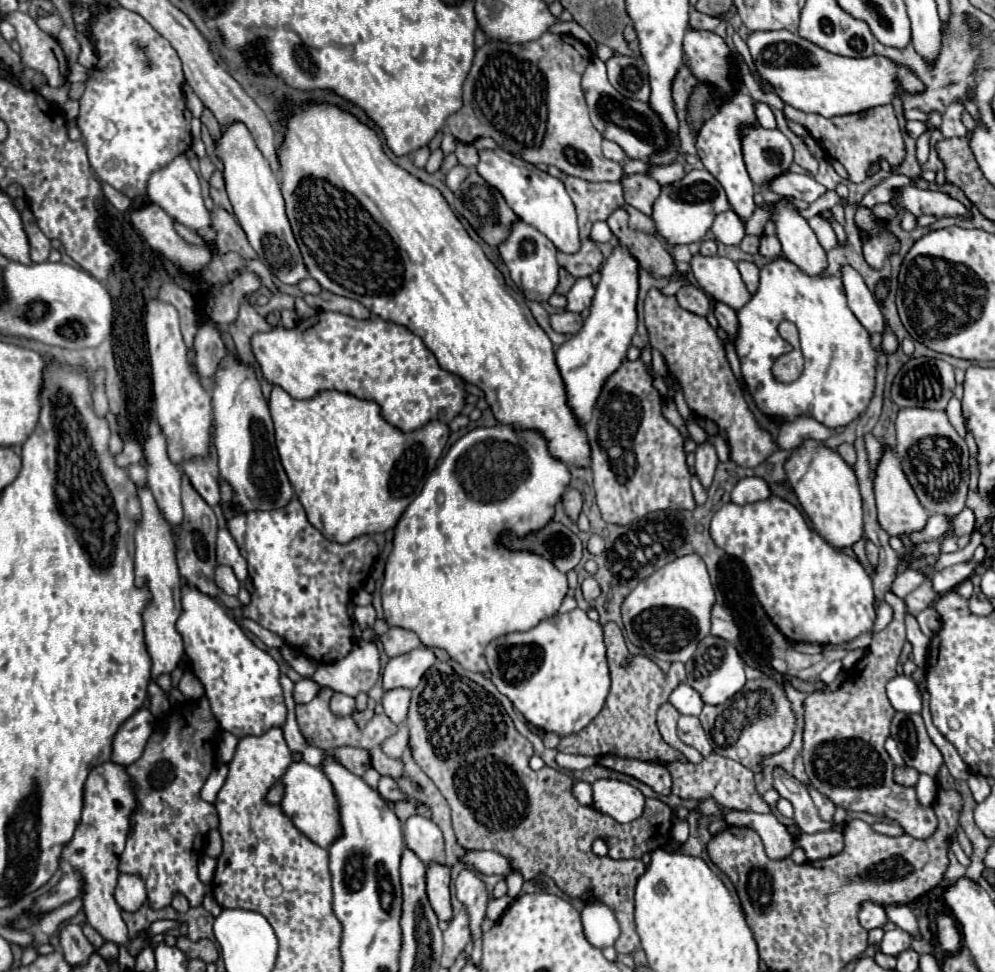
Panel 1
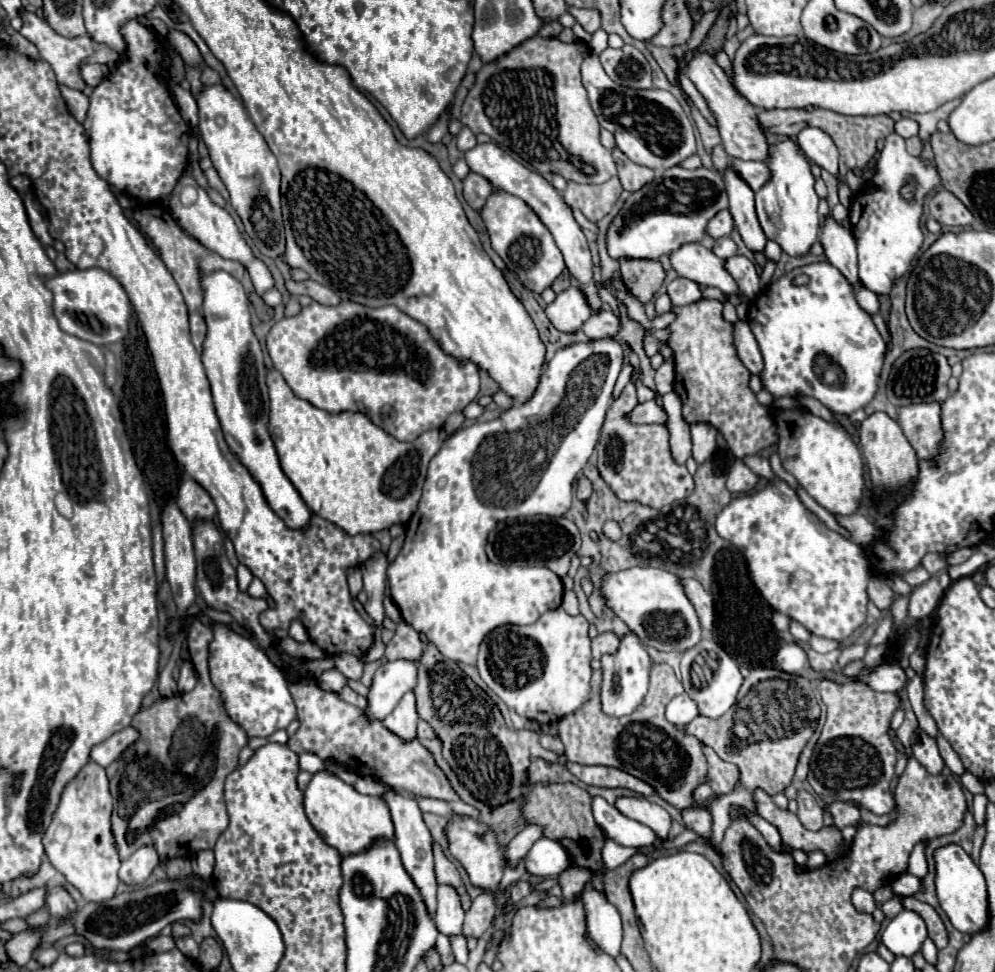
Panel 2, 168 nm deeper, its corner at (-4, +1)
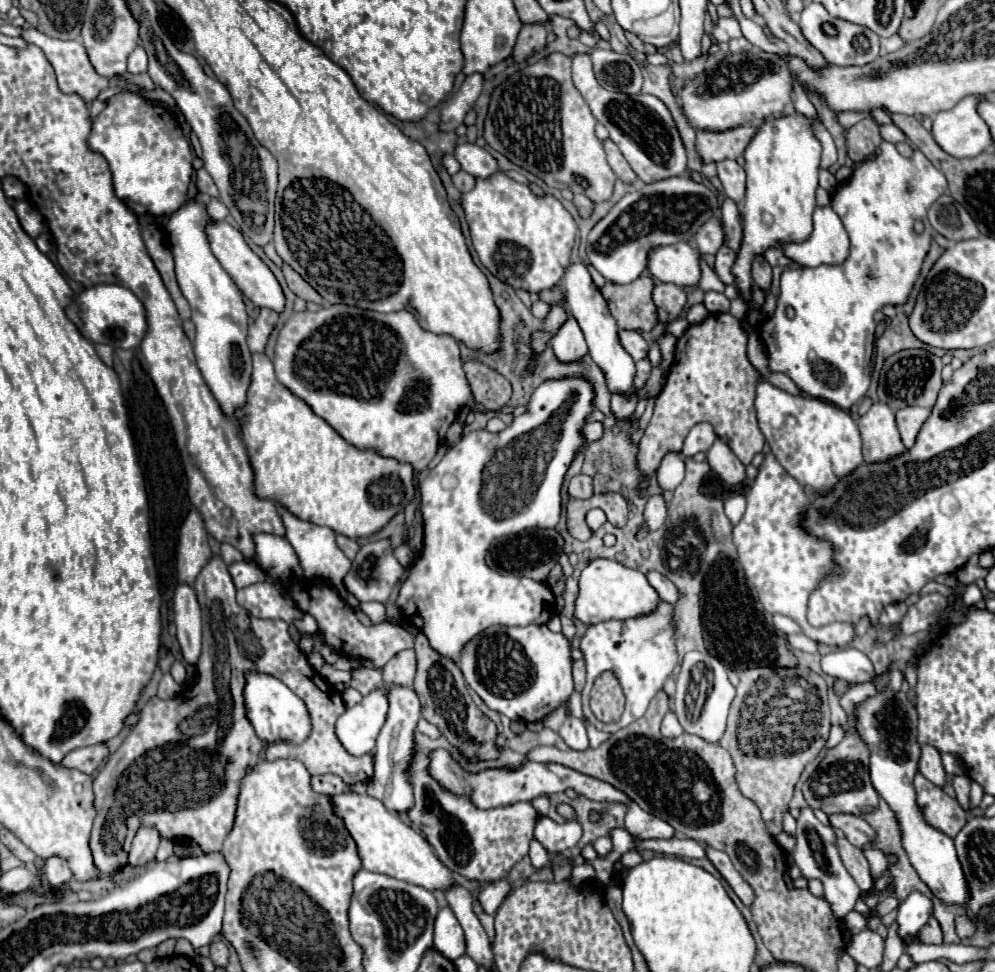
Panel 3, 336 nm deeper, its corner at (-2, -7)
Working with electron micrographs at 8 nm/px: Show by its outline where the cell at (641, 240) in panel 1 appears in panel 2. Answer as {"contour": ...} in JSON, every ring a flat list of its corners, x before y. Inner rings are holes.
{"contour":[[620,261,620,275,626,289,644,305,664,283,664,269,658,261]]}

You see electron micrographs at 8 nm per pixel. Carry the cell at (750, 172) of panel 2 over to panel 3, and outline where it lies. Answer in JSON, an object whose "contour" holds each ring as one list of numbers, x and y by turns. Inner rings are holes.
{"contour":[[720,161,716,165,718,165,718,177,722,181,726,197,740,203,746,191,746,171,736,161]]}

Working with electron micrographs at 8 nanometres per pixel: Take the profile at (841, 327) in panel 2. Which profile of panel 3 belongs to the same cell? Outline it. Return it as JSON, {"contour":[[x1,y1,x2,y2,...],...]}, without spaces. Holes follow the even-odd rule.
{"contour":[[884,141,884,143,880,145,880,149,882,149,880,155,876,155,874,159,862,161,862,163,858,163,858,165,854,167,852,179,850,179,848,183,844,183,844,185,838,185,838,189,836,189,836,193,834,193,834,199,832,199,834,211,836,211,838,217,842,219,842,225,844,225,844,229,848,231,848,237,850,237,850,257,848,257,848,261,846,261,844,265,820,265,820,267,814,267,814,269,812,269,812,267,786,269,786,271,782,273,782,279,780,279,782,291,780,291,780,297,778,297,778,301,776,301,776,309,774,309,772,317,762,317,762,319,758,321,758,325,756,325,758,337,760,337,760,341,762,341,764,347,766,347,768,369,770,369,770,373,784,373,784,375,788,375,788,377,798,385,798,389,800,389,804,395,810,395,810,397,814,397,814,399,822,399,822,401,832,403,832,405,836,405,836,407,840,407,840,409,844,409,844,411,848,411,852,405,860,403,860,401,864,399,868,387,870,387,872,355,874,355,874,329,876,329,876,325,874,325,874,313,880,311,884,305,900,305,900,303,904,303,904,301,908,299,908,295,910,295,910,291,912,291,912,287,914,287,914,281,916,281,918,275,920,275,920,267,922,267,922,261,924,261,924,257,926,257,926,253,928,253,928,249,930,249,930,239,932,239,932,233,934,233,934,229,928,225,926,213,928,213,930,205,932,205,940,195,944,195,946,189,948,189,946,177,944,177,944,175,942,175,918,149,914,151,914,157,912,157,912,159,902,157,902,155,896,151,896,145,892,145,892,143,888,143,888,141],[916,219,922,219,922,221,924,221,924,231,922,231,922,233,916,233,916,231,914,231,914,221,916,221],[786,307,792,307,792,309,794,309,794,315,792,315,792,317,788,317]]}

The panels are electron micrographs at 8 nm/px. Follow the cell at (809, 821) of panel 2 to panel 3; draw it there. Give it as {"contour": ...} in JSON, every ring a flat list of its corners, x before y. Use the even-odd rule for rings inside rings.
{"contour":[[804,807,800,811,798,817,798,829,796,829,796,849,790,853,794,863,802,869,802,875,806,879,816,877,822,881,824,885,824,897,830,901,832,911,836,913,836,917,846,917,850,911,854,911,856,901,862,897,860,887,856,885,856,881,850,877,850,873,844,869,840,857,838,857,838,849,836,849,836,833,834,829,830,829,828,825,822,825,814,811,810,807]]}

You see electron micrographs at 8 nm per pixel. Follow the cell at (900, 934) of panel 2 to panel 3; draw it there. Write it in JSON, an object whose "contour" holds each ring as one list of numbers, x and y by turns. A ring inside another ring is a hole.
{"contour":[[910,893,906,901,900,903,898,907,898,937,904,947,912,945,920,933,920,929,926,925,930,917,932,901,924,897,922,893]]}

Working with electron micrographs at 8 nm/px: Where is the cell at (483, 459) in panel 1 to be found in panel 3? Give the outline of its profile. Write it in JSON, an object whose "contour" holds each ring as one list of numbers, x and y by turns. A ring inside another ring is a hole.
{"contour":[[582,375,542,381,532,393,528,411,524,415,514,417,512,423,500,433,490,433,486,429,464,433,464,437,446,451,442,461,430,469,420,483,424,545,408,579,400,583,396,603,402,607,402,615,408,615,410,623,428,637,430,647,440,655,458,661,466,643,470,643,480,631,488,629,490,625,540,623,542,609,544,623,548,623,548,619,554,615,556,597,546,583,532,581,528,577,500,575,484,563,484,557,488,545,496,537,502,537,504,531,520,533,520,529,556,527,562,515,560,489,574,457,586,445,582,429,588,421,588,415,592,413,594,397,594,385]]}

